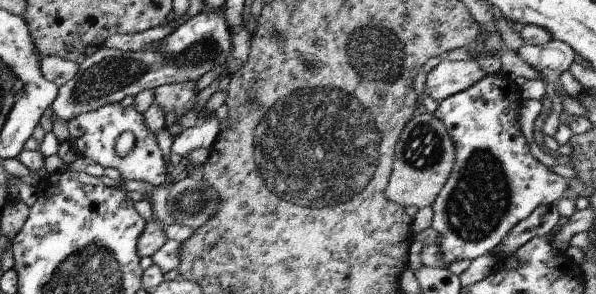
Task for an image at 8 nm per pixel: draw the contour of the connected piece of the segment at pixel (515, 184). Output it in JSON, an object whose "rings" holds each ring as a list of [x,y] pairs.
{"rings":[[[500,72],[491,73],[470,88],[439,101],[432,113],[447,130],[455,150],[453,169],[430,205],[433,209],[431,227],[439,234],[434,245],[440,249],[445,265],[464,258],[472,260],[482,254],[488,255],[517,222],[526,218],[536,207],[556,204],[565,192],[567,180],[548,172],[530,154],[528,144],[518,129],[520,100],[514,83],[503,81]]]}

